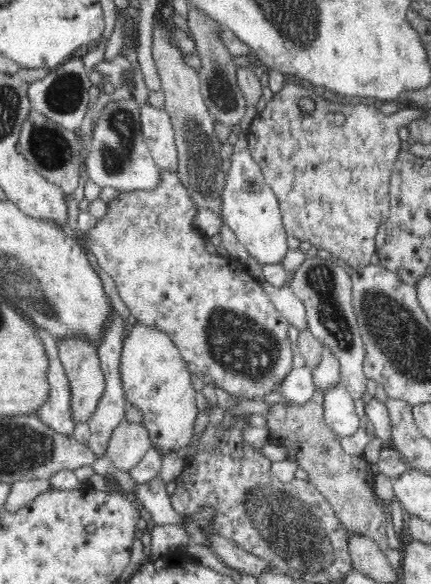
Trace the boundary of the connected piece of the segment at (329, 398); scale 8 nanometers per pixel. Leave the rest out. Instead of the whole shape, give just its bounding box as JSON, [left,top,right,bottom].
[323,383,364,437]

